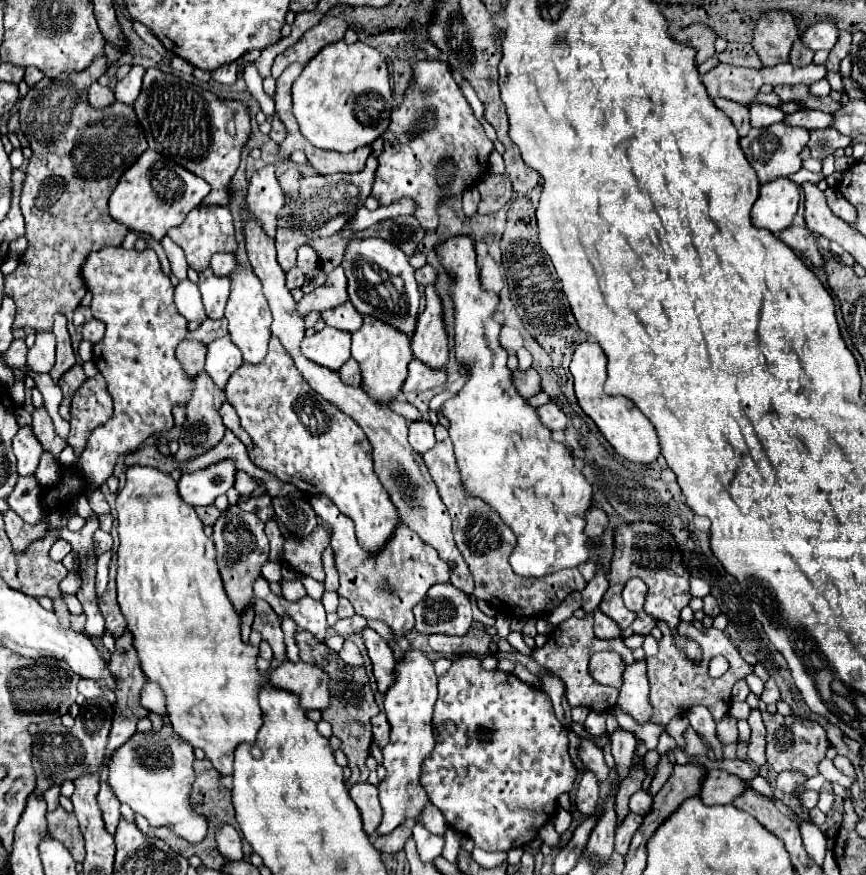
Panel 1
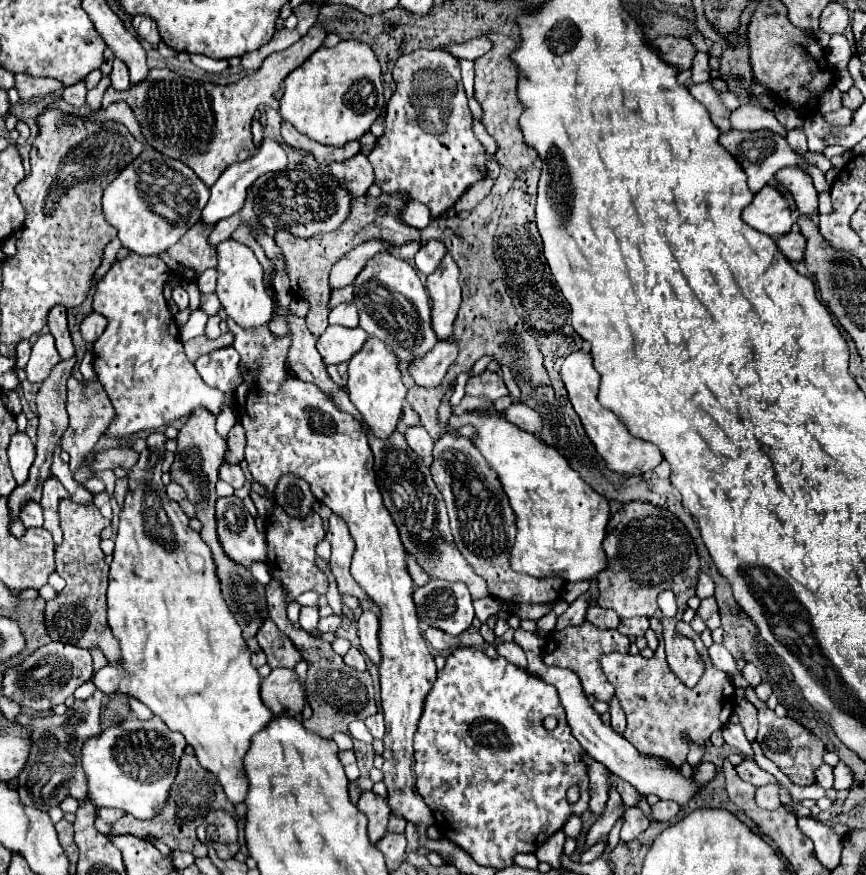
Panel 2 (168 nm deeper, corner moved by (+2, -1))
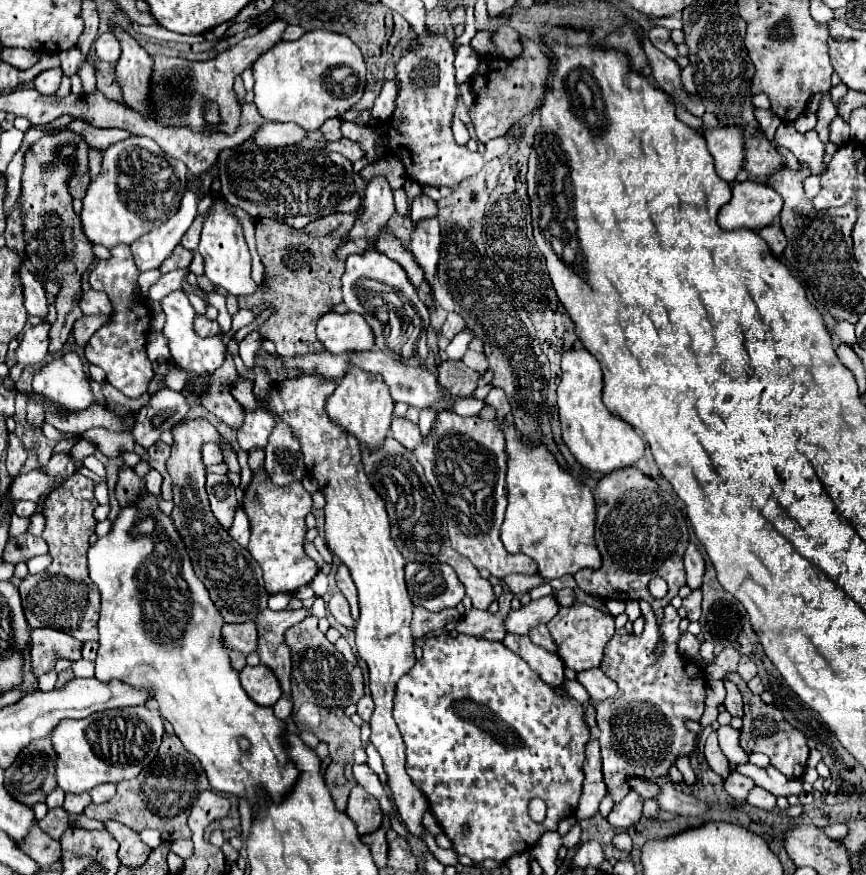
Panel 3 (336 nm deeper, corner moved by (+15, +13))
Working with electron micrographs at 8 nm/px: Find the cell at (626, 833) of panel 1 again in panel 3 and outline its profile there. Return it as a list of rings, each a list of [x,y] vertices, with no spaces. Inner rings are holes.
[[[630,790],[622,802],[618,802],[608,814],[608,822],[614,828],[630,828],[642,818],[642,798]]]

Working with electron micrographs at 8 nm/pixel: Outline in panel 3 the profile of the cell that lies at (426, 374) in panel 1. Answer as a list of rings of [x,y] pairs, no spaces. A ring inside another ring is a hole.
[[[448,314],[446,322],[440,328],[440,336],[446,336],[448,340],[452,340],[460,330],[464,330],[464,320],[458,314]]]

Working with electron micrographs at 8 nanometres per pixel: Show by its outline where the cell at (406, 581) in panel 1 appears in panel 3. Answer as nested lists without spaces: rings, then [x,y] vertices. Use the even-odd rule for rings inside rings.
[[[318,534],[318,536],[316,536],[314,546],[316,546],[316,550],[322,554],[322,558],[324,558],[328,564],[332,564],[332,562],[334,562],[334,554],[330,552],[330,548],[328,548],[328,544],[326,544],[326,538],[324,538],[322,534]]]

